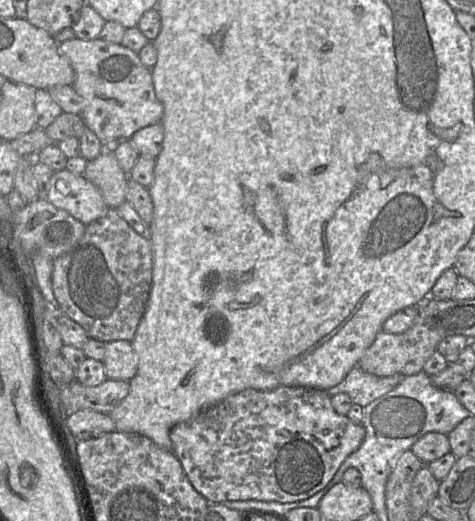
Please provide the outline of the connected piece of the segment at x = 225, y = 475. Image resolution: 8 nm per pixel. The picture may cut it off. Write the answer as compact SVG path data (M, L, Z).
M280 386L267 391L246 389L231 394L220 402L205 408L191 420L176 424L170 431L170 439L172 452L179 459L192 486L209 502L223 503L226 501L258 500L294 503L306 500L325 488L333 479L344 460L360 447L365 434L365 428L362 424L353 423L346 415L340 415L333 409L331 396L327 390L302 386Z

